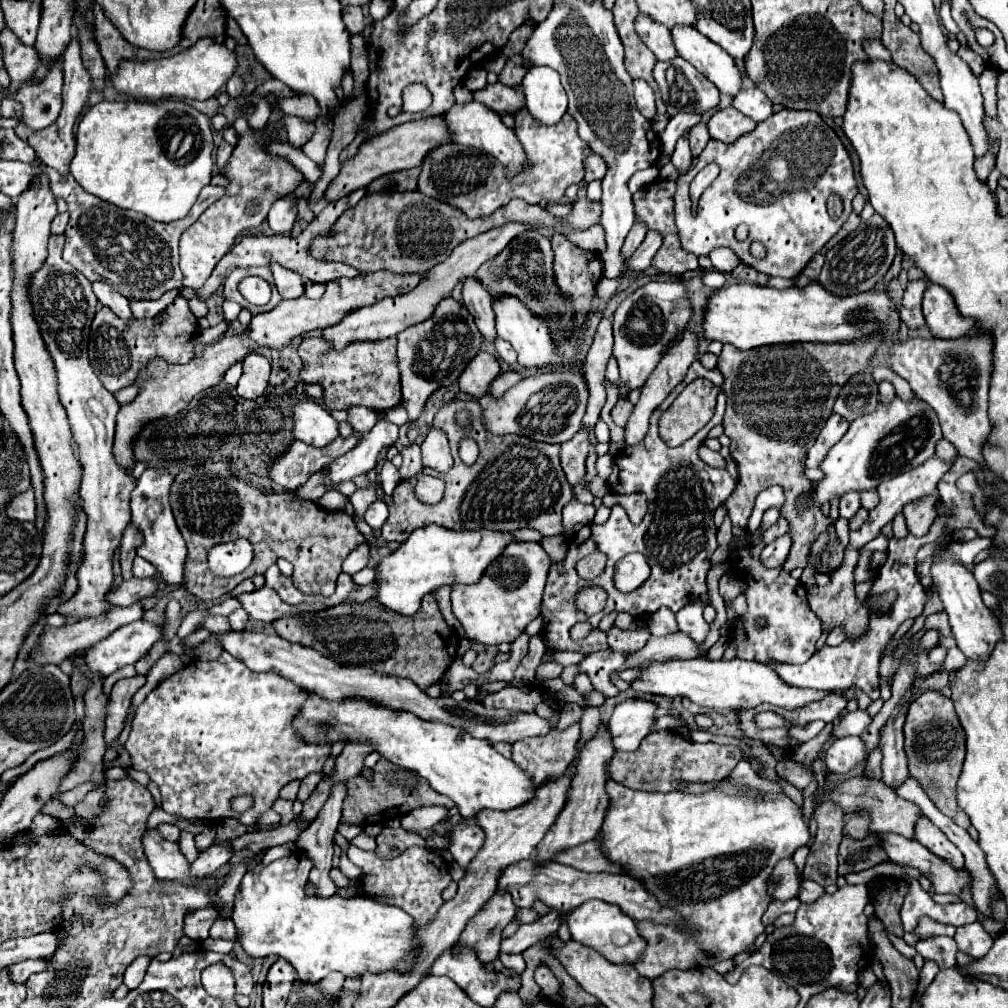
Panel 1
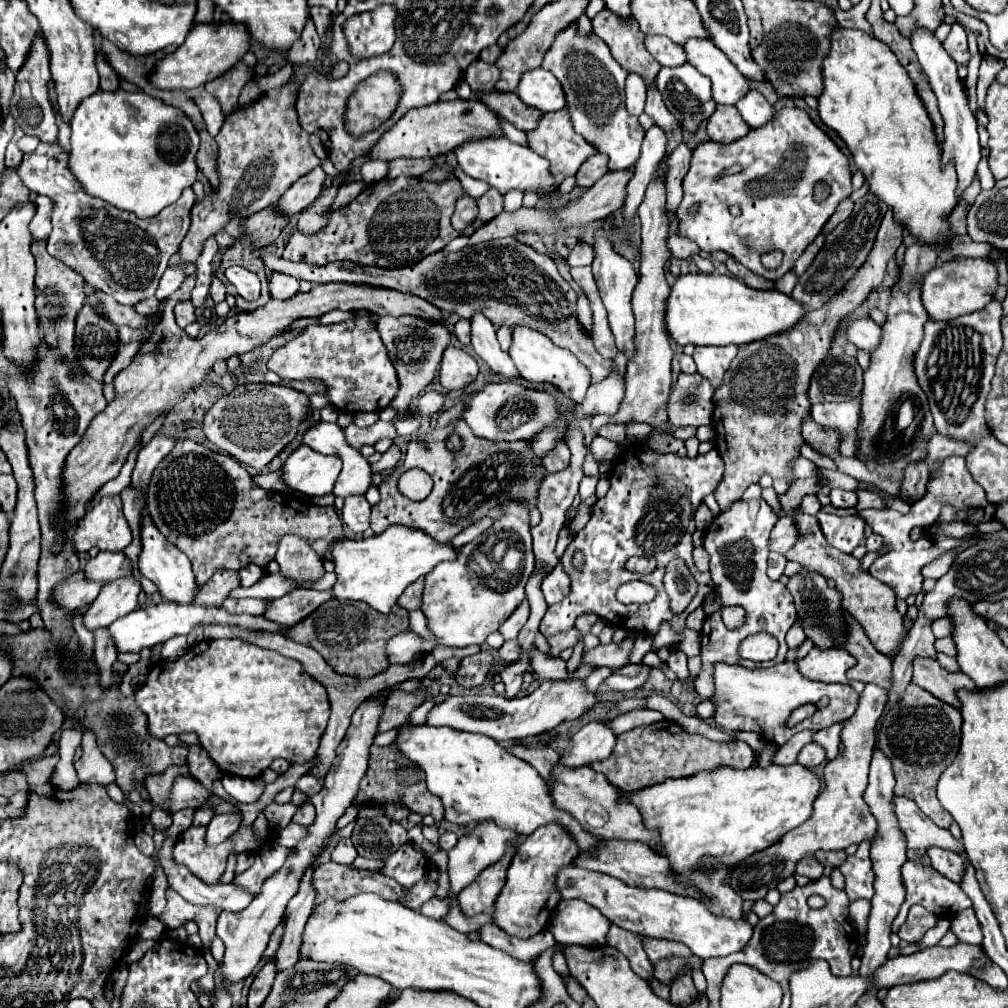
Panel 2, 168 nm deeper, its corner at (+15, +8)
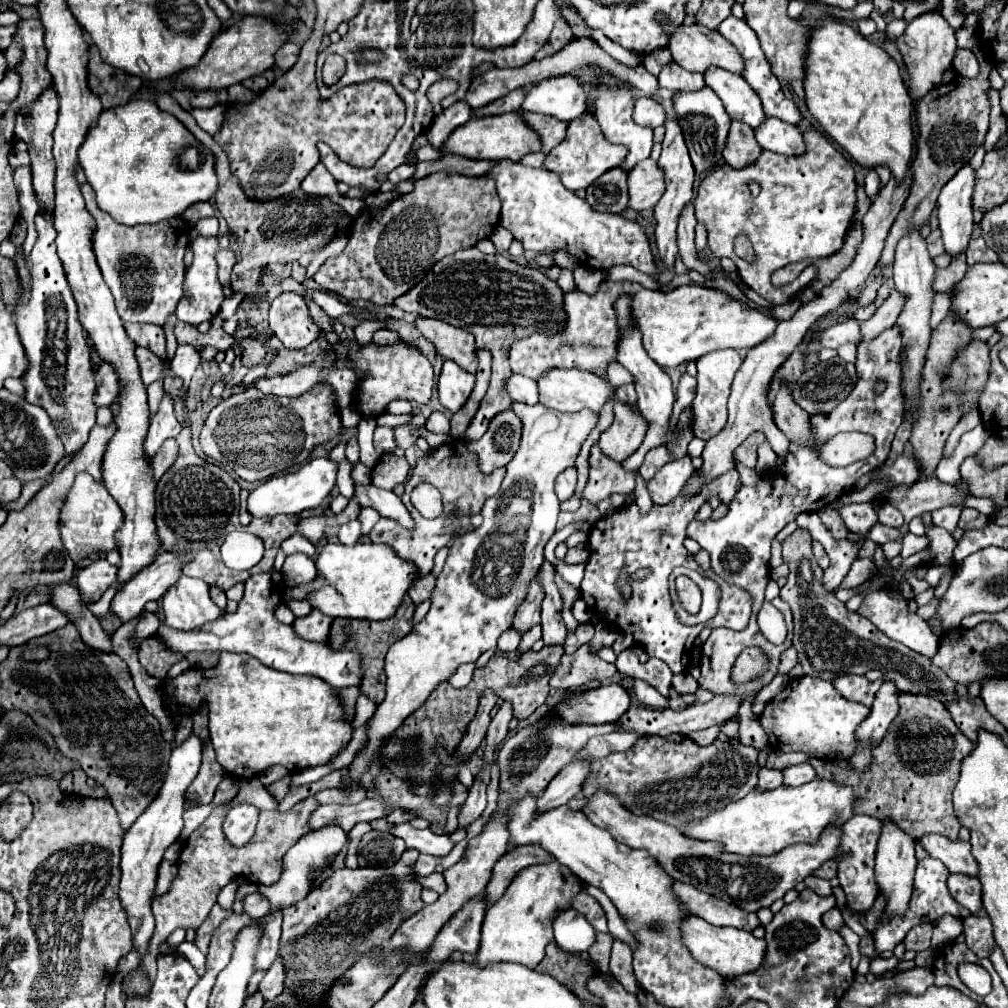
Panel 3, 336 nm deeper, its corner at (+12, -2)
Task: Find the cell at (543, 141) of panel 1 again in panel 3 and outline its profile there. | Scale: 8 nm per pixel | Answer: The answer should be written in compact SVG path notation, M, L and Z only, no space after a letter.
M582 114L580 118L572 120L568 124L568 130L566 130L566 138L550 150L550 154L546 156L544 160L544 168L560 174L562 178L562 184L568 188L568 190L580 190L580 188L588 188L596 178L600 178L606 170L614 168L614 166L620 166L622 158L624 158L626 150L624 146L616 146L616 144L610 144L598 122L594 120L592 114Z

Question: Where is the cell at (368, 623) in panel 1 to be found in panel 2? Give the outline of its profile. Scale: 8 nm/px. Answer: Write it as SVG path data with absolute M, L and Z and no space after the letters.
M329 600L301 624L289 628L285 636L317 650L325 658L325 662L339 674L347 674L353 678L371 678L389 666L385 656L387 640L407 630L409 612L401 606L393 606L393 612L381 614L361 602Z

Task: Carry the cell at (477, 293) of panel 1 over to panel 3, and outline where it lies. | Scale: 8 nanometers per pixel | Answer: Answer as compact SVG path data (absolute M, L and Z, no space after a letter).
M510 374L510 378L506 378L506 390L508 396L516 402L524 402L524 404L538 404L538 388L536 382L528 376L522 374Z

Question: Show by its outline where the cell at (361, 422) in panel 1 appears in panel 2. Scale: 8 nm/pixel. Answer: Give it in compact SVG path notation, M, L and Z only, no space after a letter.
M357 412L355 414L355 424L361 426L361 428L367 428L371 424L375 424L379 420L379 414L377 412Z

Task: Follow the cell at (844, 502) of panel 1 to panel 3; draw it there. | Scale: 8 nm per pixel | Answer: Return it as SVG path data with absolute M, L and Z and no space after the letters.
M842 504L838 508L844 524L850 532L864 532L870 530L872 524L876 524L876 510L872 504Z

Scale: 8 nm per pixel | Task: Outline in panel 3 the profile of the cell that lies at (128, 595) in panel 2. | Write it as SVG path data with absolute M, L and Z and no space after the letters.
M160 552L152 566L142 568L134 578L118 586L116 596L110 604L110 610L120 622L130 622L136 618L148 600L162 598L164 590L176 582L176 578L182 574L180 558L174 558L168 552Z

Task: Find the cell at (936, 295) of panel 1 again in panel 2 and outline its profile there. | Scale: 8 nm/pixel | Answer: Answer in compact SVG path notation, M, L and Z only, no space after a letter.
M959 258L929 270L923 278L923 304L931 320L953 320L963 314L977 312L993 300L999 286L999 272L993 262L985 258Z

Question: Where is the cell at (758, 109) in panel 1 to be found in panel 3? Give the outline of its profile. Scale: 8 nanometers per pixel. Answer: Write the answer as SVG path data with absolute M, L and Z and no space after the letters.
M768 116L754 130L754 134L756 134L758 144L764 150L772 150L772 152L786 154L786 156L802 154L802 150L804 150L802 132L796 126L792 126L788 122L782 122L778 118L772 118L772 116Z

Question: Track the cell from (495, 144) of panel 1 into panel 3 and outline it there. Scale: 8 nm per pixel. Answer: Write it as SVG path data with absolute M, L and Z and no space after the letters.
M498 160L490 172L482 178L494 180L498 196L502 200L502 220L500 224L522 240L524 250L544 252L544 250L564 250L578 256L580 264L606 270L616 264L634 266L640 272L656 274L648 238L640 224L624 220L616 214L596 212L586 200L580 200L572 190L564 188L560 176L546 168L524 166L516 160Z

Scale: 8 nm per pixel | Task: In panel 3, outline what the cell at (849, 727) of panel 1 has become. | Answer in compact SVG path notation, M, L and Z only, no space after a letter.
M762 766L760 772L758 772L758 788L760 790L772 790L776 786L782 784L782 770L776 770L776 768L768 768L768 766Z

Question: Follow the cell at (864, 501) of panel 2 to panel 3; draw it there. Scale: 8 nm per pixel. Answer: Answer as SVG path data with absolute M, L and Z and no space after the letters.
M884 504L878 508L878 522L892 526L892 528L900 528L904 524L904 518L902 518L900 510L896 510L892 504Z

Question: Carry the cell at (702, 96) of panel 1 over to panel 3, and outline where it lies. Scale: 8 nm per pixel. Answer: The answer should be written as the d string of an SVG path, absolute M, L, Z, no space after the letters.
M708 86L700 90L682 90L672 96L672 102L674 102L676 120L684 132L684 140L690 150L690 158L692 158L696 172L706 172L712 166L722 164L724 162L722 150L724 150L728 126L730 126L730 116L726 114L722 100L716 96L716 92Z

